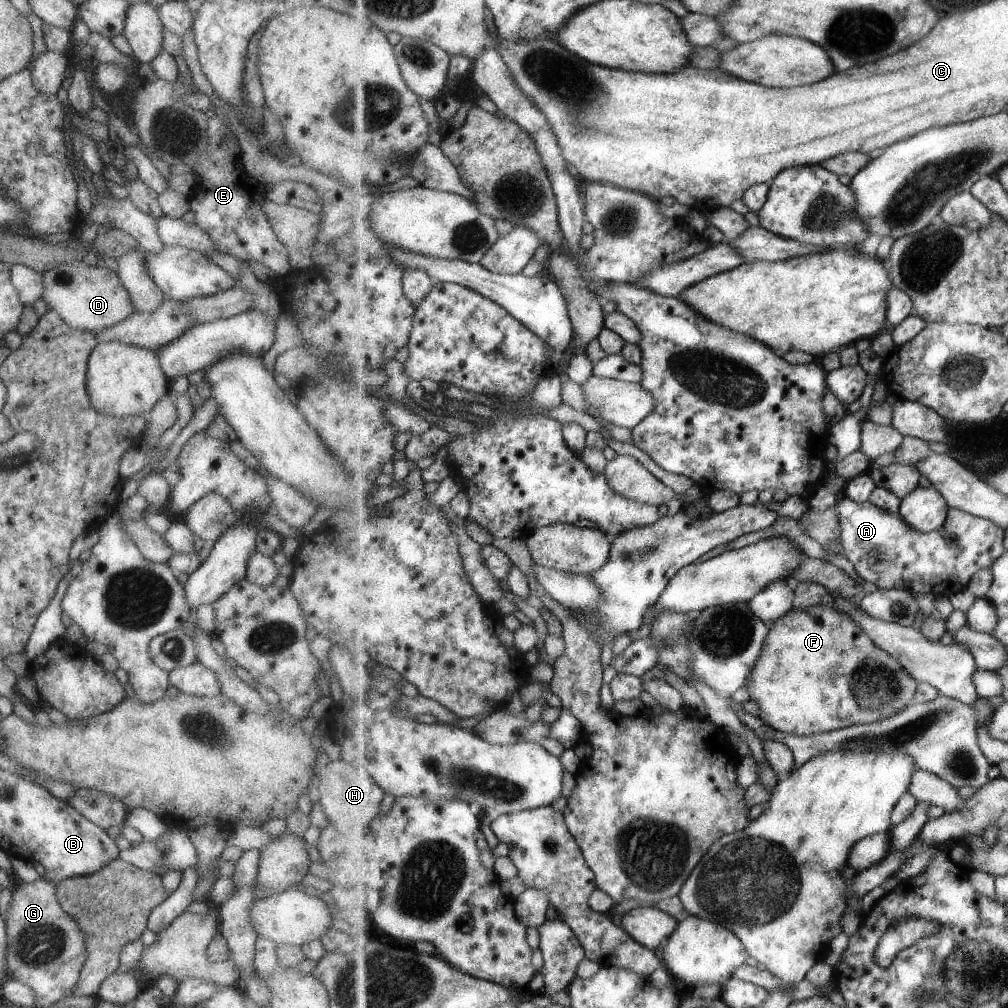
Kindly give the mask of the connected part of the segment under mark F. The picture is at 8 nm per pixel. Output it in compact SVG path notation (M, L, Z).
M824 603L809 608L808 610L794 608L789 615L784 616L784 618L781 618L771 626L771 633L767 645L762 653L761 661L750 677L748 690L752 699L761 704L761 716L764 718L766 724L770 724L774 729L790 733L791 735L814 735L832 732L860 723L878 723L884 719L899 715L914 704L916 695L919 694L920 685L919 680L916 680L916 677L905 668L903 662L895 656L892 656L892 653L884 650L883 647L864 630L864 627L851 617L851 614L846 615L845 613L841 613L835 608L834 604L828 605Z

